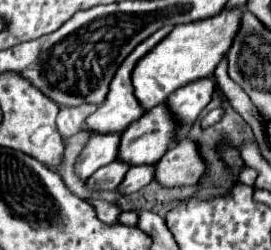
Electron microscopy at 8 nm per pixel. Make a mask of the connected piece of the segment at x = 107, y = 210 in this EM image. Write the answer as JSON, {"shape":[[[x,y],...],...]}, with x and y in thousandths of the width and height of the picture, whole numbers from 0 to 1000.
{"shape":[[[336,804],[336,820],[351,828],[358,844],[358,868],[373,884],[387,884],[395,900],[417,900],[417,892],[439,892],[439,860],[446,860],[446,836],[432,820],[410,820],[395,804]]]}

